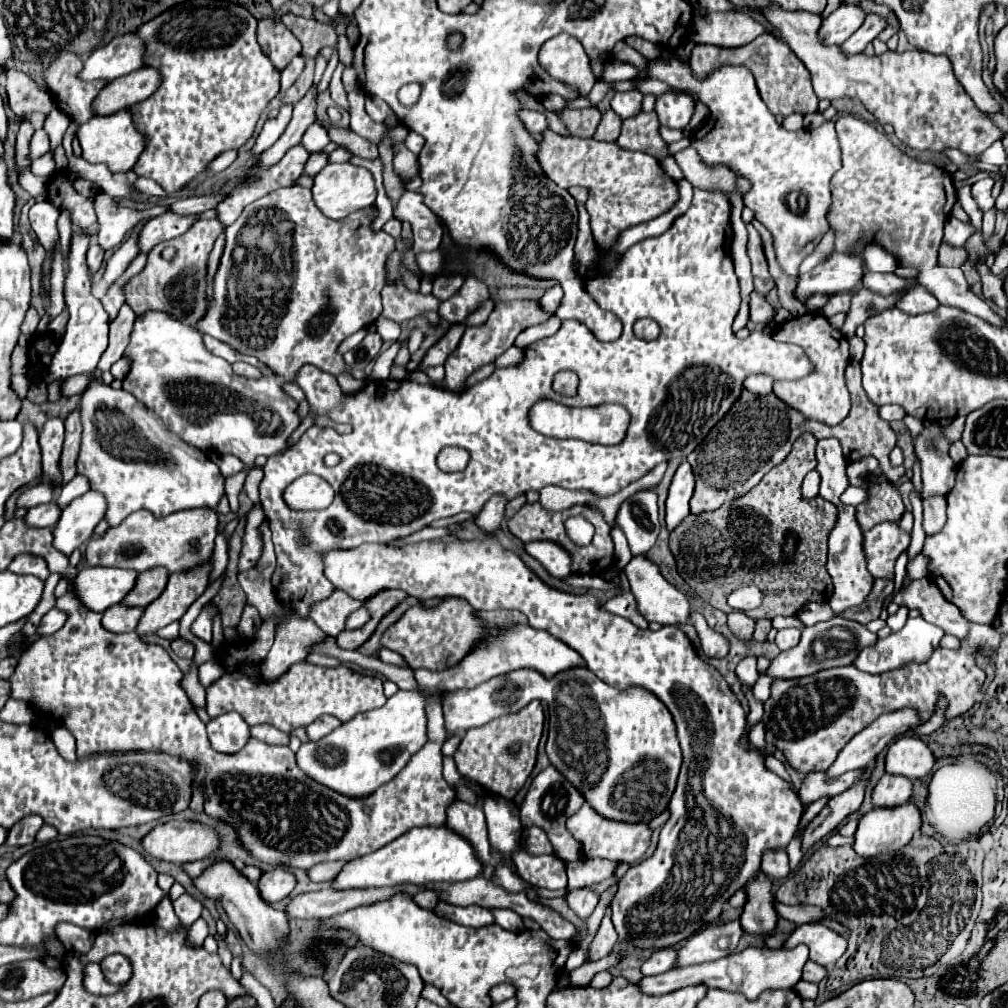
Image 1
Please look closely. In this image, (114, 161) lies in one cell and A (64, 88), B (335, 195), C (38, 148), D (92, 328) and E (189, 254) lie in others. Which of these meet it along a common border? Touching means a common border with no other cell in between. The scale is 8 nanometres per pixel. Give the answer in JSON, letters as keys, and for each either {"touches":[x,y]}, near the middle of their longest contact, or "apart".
{"A":{"touches":[87,120]},"B":"apart","C":"apart","D":"apart","E":"apart"}

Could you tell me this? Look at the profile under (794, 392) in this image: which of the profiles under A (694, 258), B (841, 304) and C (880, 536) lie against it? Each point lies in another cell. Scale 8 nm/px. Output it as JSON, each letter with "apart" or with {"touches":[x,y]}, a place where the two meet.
{"A":{"touches":[804,354]},"B":{"touches":[822,314]},"C":"apart"}

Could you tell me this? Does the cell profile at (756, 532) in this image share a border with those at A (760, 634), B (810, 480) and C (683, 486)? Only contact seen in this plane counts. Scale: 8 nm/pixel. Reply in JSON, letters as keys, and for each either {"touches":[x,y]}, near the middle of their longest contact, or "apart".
{"A":{"touches":[764,618]},"B":{"touches":[801,486]},"C":{"touches":[678,523]}}

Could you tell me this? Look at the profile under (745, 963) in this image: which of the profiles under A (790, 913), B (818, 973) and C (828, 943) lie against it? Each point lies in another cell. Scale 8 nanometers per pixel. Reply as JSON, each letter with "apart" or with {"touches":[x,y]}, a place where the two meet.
{"A":"apart","B":{"touches":[802,969]},"C":{"touches":[799,944]}}

